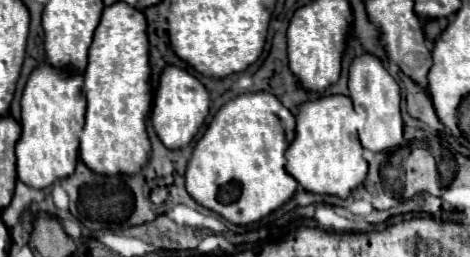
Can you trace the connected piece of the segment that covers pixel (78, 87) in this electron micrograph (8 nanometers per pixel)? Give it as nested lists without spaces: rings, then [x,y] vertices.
[[[42,65],[32,71],[22,95],[22,137],[16,143],[16,161],[18,161],[18,179],[24,185],[34,189],[46,189],[58,179],[70,177],[78,163],[78,133],[84,125],[84,111],[86,99],[80,97],[82,91],[82,75],[80,73],[66,73],[52,65]]]

